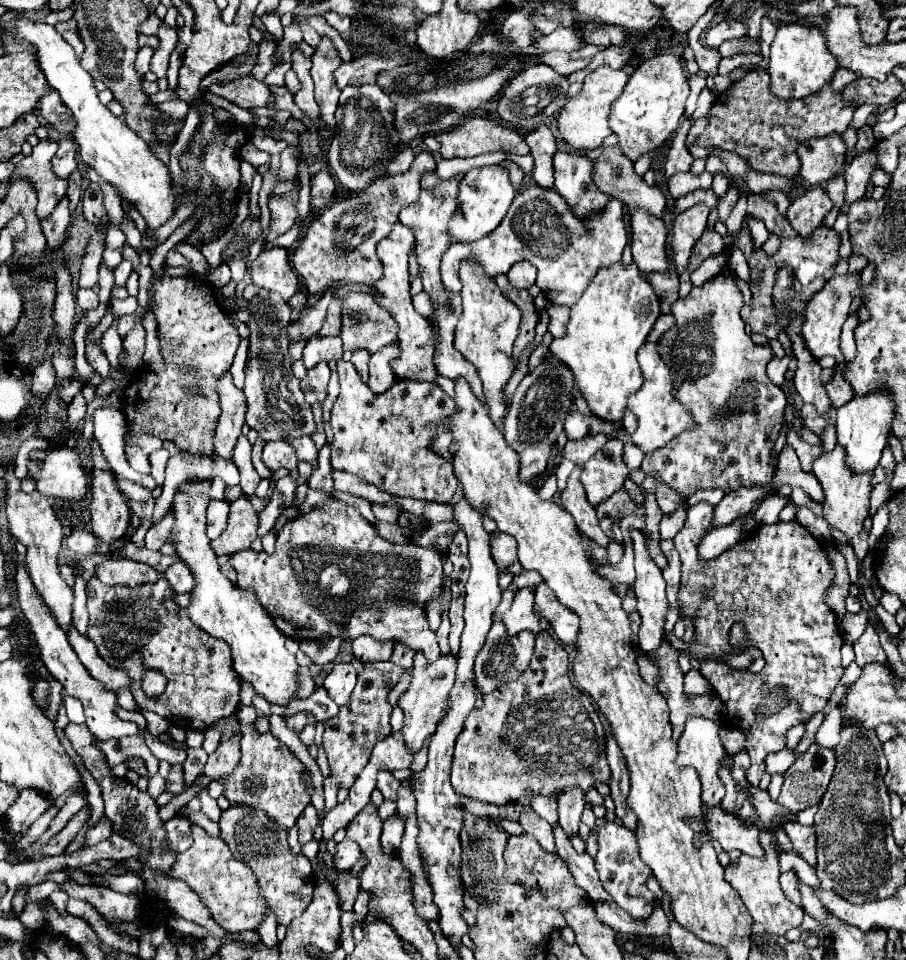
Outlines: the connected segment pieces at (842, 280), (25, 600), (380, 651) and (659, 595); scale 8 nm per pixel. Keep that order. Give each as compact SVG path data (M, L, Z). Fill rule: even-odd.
M847 272L843 276L833 276L819 292L813 294L813 300L809 300L807 306L807 320L803 324L803 338L807 348L811 350L811 354L819 360L823 356L835 356L837 366L845 368L843 362L843 354L839 352L839 334L841 334L841 326L849 316L849 308L853 302L853 292L859 286L859 278L861 272Z
M17 564L17 576L15 576L15 582L17 582L17 600L19 600L19 606L27 618L27 622L31 624L31 632L33 636L37 634L37 648L39 648L39 658L43 660L43 664L47 664L47 670L49 674L59 680L63 684L63 690L65 694L69 696L75 696L83 702L83 708L85 708L85 724L89 726L89 730L95 734L97 740L111 740L111 738L123 738L123 736L131 736L135 734L137 730L137 724L135 722L129 722L129 720L121 720L117 716L117 694L103 688L103 684L99 680L95 680L87 668L83 668L81 660L77 658L75 650L71 648L69 640L67 640L67 634L55 624L55 618L51 616L51 612L47 612L47 606L43 604L43 600L39 600L39 594L35 592L33 584L31 584L31 578L27 576L27 570L23 564Z
M359 636L353 640L353 654L361 662L379 662L379 660L389 660L393 652L393 642L391 640L375 640L371 636Z
M631 528L631 538L633 538L633 546L635 546L635 572L637 572L637 580L635 580L635 596L637 596L637 610L643 618L641 624L641 632L639 632L639 646L645 652L653 652L661 646L663 640L663 632L665 632L665 616L667 616L667 592L665 592L665 580L663 580L663 570L651 560L647 548L645 548L645 538L641 534L641 530Z

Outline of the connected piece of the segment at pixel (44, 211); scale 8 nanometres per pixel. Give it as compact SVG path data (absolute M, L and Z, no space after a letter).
M41 140L31 156L23 158L11 178L29 178L39 194L39 204L37 204L37 216L43 220L45 216L49 216L55 208L55 204L65 196L67 192L67 180L59 178L53 168L51 168L51 160L57 152L59 144L55 140Z

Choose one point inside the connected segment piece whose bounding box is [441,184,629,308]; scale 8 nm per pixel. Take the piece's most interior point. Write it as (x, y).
(566, 250)

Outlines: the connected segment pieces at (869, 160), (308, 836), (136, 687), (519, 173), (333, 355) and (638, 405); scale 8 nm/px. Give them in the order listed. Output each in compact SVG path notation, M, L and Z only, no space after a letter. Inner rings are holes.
M867 150L859 156L853 158L853 162L845 168L845 182L847 182L847 192L845 192L845 204L851 204L857 198L863 198L867 192L867 184L871 182L873 170L877 170L877 150Z
M309 804L309 806L303 810L303 816L299 816L297 824L299 824L299 842L301 842L301 844L311 842L311 840L313 840L313 830L315 830L317 824L319 824L317 810L313 808L313 804Z
M91 578L87 582L87 610L89 610L89 628L87 636L95 642L99 656L113 668L123 668L133 678L131 692L137 700L137 704L145 710L151 710L163 718L167 718L171 724L191 730L207 730L217 720L231 716L237 712L239 706L239 676L233 670L231 664L231 648L227 642L207 636L201 628L191 624L191 618L187 616L187 608L181 608L175 602L175 592L167 584L165 578L161 578L155 584L139 584L135 588L129 586L105 586L99 578ZM147 670L159 670L167 678L167 690L163 696L147 696L143 692L143 672Z
M505 160L503 162L503 166L509 170L509 176L511 176L511 182L513 182L513 188L519 192L521 190L521 186L523 186L523 170L515 164L515 162L511 162L511 160Z
M311 336L305 342L305 350L303 350L303 364L305 368L313 368L317 366L321 360L327 362L337 362L343 356L343 342L341 338L319 338L319 336Z
M659 340L657 342L645 342L639 352L637 352L637 360L639 360L639 366L643 370L643 376L645 376L645 382L643 386L629 396L629 410L637 416L639 420L639 426L637 430L631 434L633 436L633 442L647 454L655 448L661 448L665 446L669 440L673 440L677 434L685 432L685 430L691 430L695 426L695 420L693 420L693 414L689 408L685 408L675 396L673 396L673 372L671 368L661 360L661 354L659 354Z

